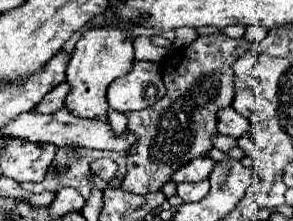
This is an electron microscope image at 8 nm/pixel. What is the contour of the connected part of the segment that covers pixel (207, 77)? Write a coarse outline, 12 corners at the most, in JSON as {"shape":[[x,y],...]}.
{"shape":[[201,36],[161,64],[167,94],[127,114],[125,192],[161,190],[213,148],[251,44]]}

